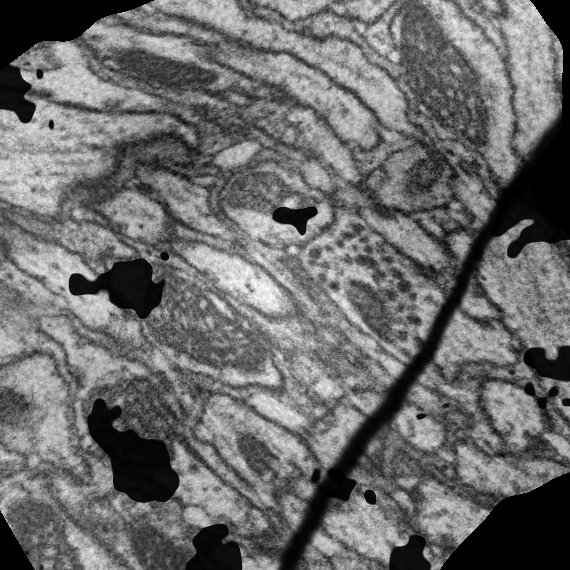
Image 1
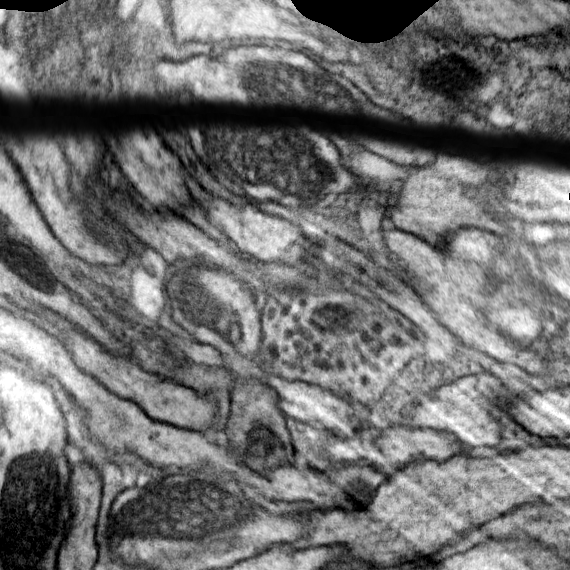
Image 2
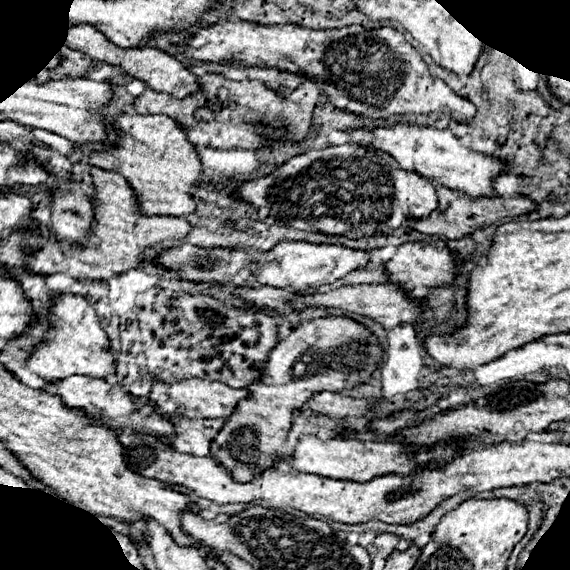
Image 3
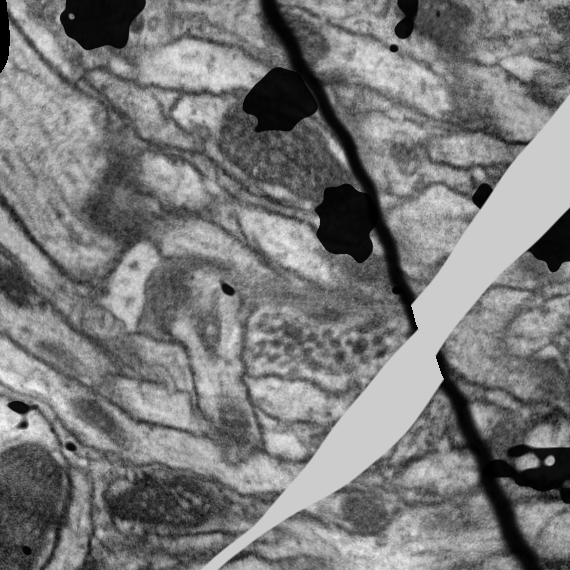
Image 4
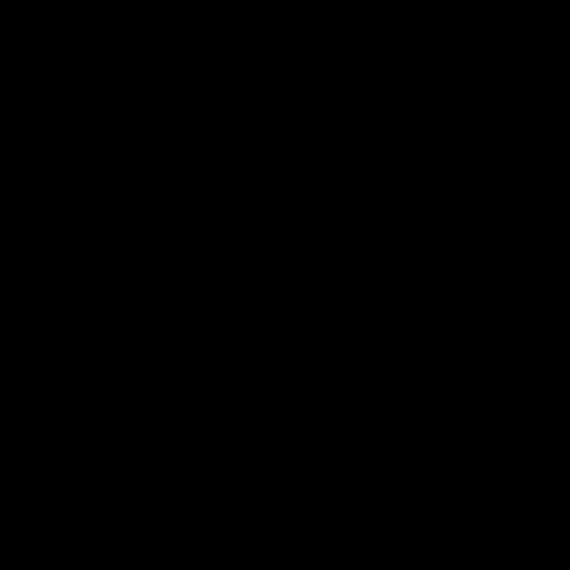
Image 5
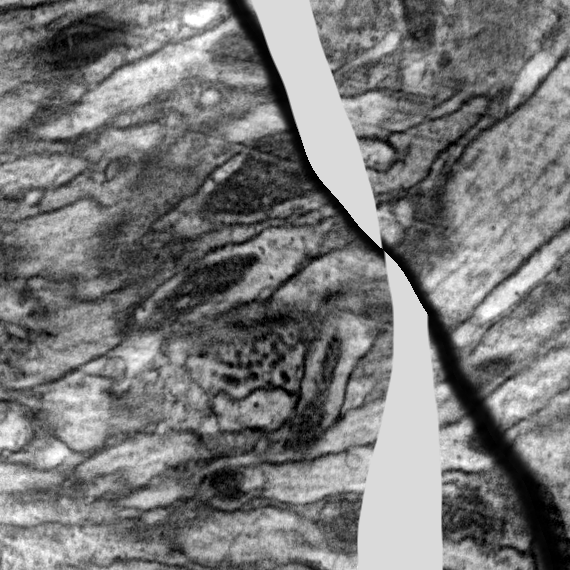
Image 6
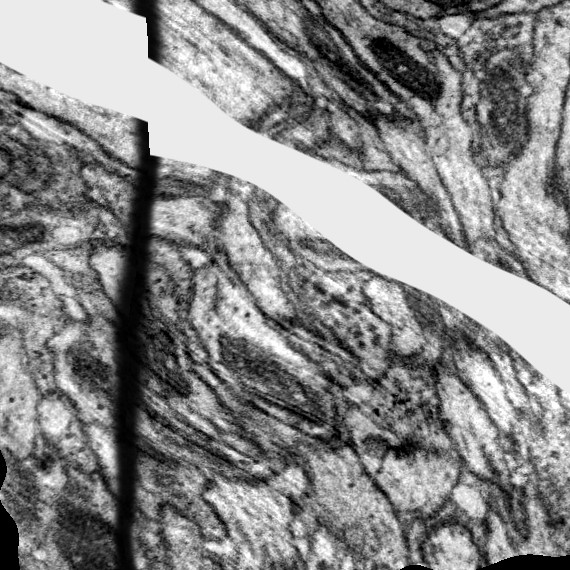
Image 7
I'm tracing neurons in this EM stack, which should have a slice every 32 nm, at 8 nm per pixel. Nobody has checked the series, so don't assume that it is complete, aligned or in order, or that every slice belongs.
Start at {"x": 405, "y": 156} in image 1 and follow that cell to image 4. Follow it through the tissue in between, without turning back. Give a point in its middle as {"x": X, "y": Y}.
{"x": 193, "y": 302}

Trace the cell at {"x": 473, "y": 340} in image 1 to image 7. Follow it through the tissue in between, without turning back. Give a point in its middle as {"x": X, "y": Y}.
{"x": 416, "y": 480}

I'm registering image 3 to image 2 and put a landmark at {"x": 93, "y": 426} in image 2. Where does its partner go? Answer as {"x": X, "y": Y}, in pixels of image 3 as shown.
{"x": 418, "y": 509}

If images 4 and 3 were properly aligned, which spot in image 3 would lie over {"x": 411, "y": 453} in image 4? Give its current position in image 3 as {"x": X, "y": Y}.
{"x": 134, "y": 390}

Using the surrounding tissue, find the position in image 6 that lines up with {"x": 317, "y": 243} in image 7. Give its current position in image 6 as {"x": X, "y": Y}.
{"x": 333, "y": 361}

